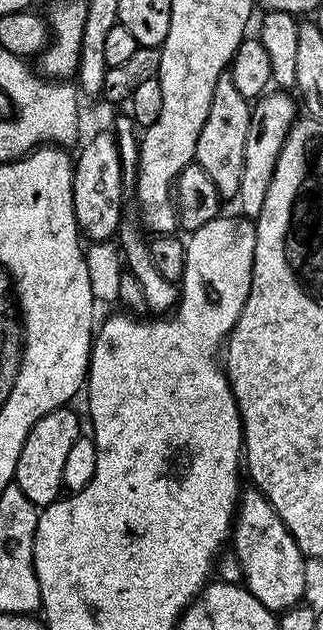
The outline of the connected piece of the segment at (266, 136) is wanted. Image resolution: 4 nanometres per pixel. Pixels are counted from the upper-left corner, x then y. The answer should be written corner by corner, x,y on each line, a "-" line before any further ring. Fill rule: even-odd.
271,91
263,95
252,108
248,139
244,148
244,173
240,178
240,188
236,199
241,208
239,211
251,220
256,220
263,210
268,184
271,176
274,175
280,148
283,147
287,132
290,131
298,116
297,103
294,104
286,94
289,93

